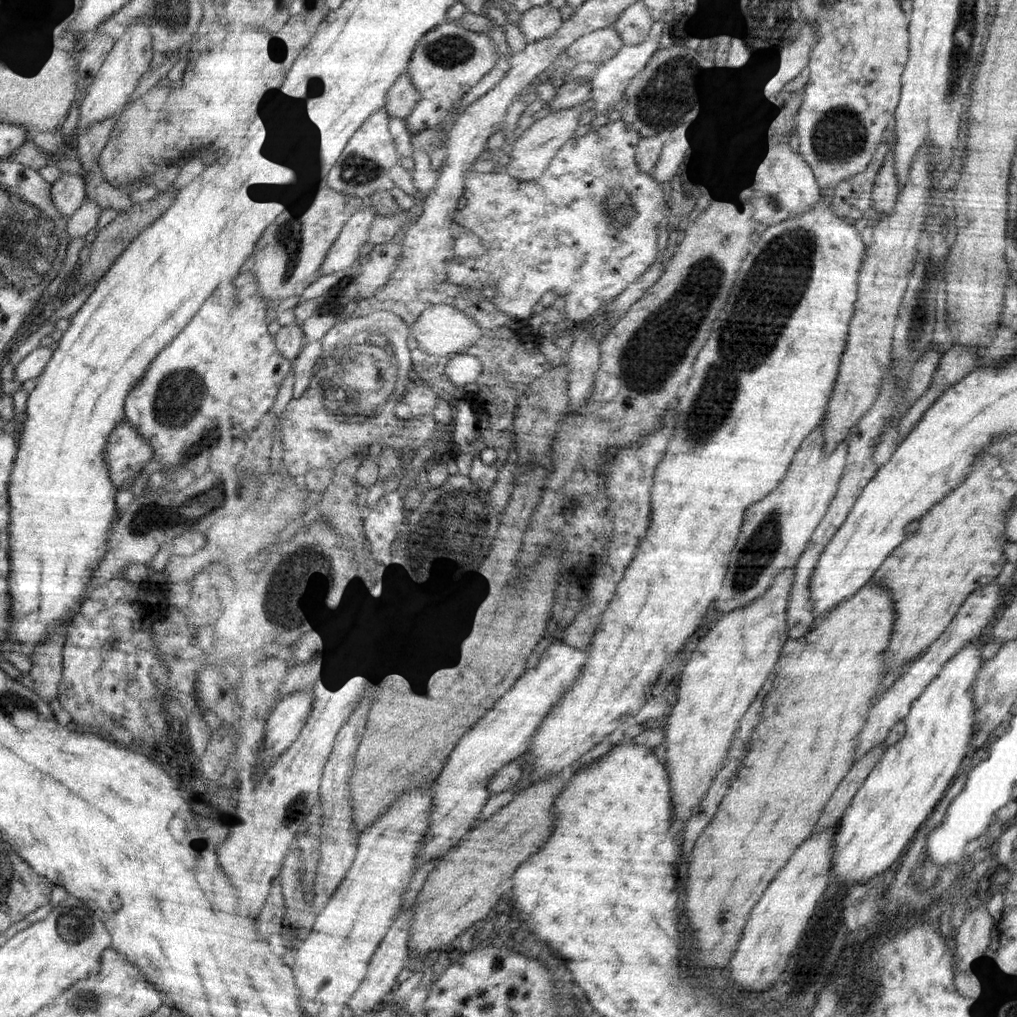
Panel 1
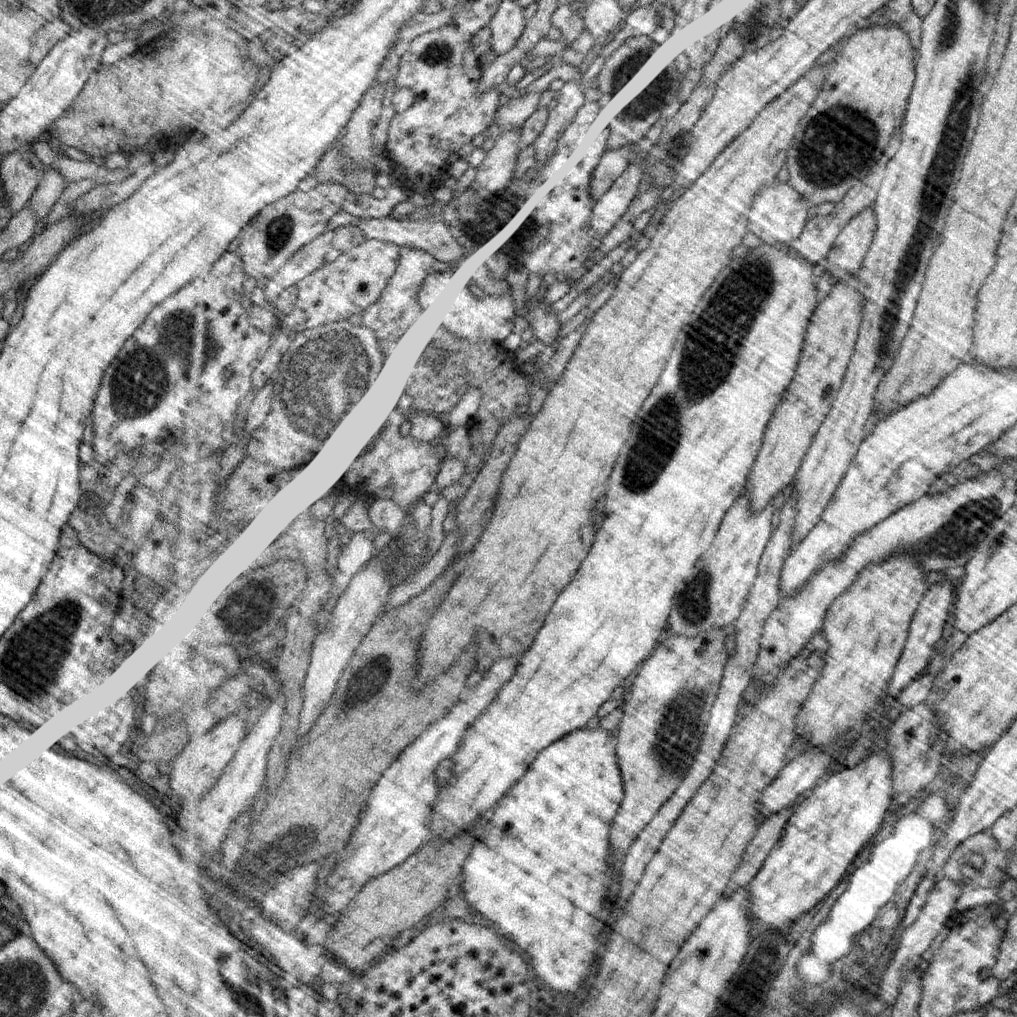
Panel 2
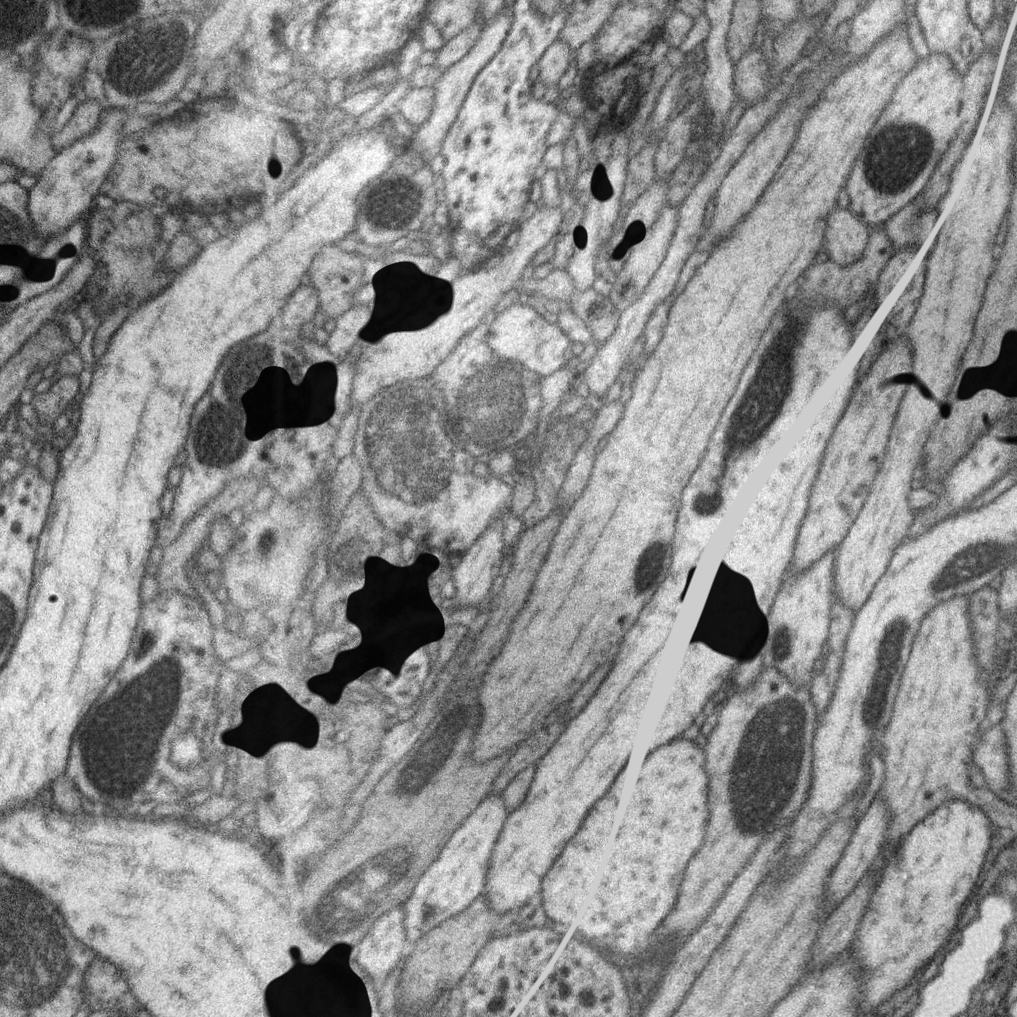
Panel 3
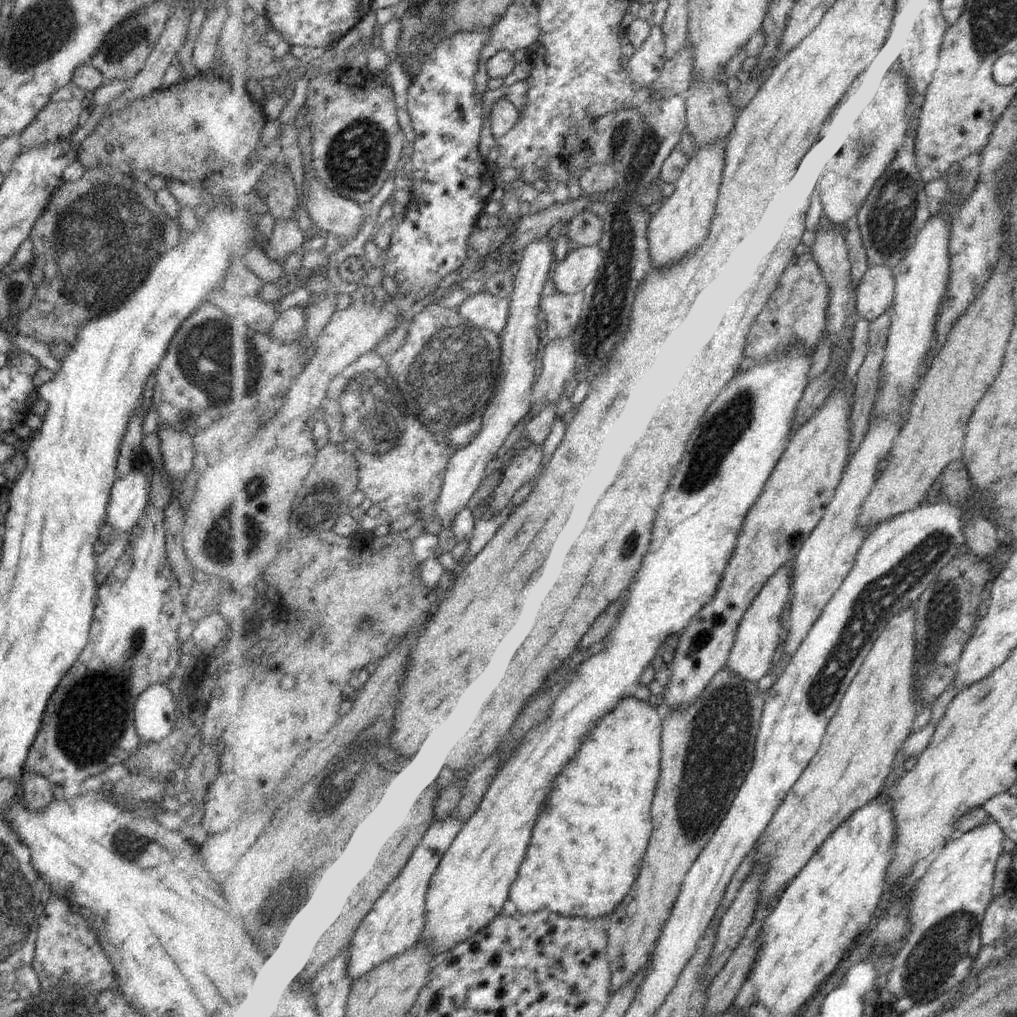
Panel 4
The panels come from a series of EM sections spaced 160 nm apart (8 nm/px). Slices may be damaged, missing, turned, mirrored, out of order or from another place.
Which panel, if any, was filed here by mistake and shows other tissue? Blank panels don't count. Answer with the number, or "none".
none

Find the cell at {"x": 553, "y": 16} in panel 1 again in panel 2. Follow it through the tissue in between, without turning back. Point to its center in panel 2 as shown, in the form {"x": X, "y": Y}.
{"x": 509, "y": 23}

